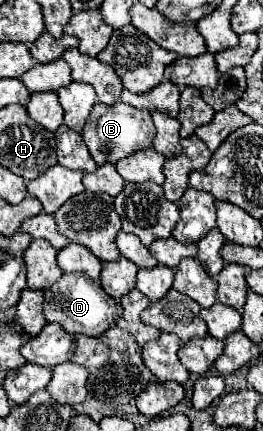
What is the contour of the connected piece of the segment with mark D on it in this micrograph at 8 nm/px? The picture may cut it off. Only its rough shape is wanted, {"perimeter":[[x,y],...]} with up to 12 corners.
{"perimeter":[[83,273],[45,291],[43,315],[71,335],[99,337],[121,303]]}

